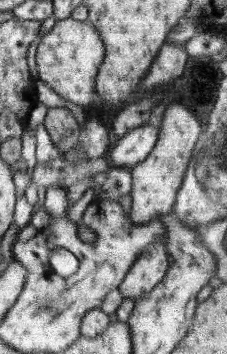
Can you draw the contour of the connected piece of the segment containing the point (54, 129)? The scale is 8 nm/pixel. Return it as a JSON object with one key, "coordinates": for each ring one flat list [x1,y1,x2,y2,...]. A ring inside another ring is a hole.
{"coordinates":[[66,107,48,108,43,125,62,153,68,152,79,142,80,124]]}

